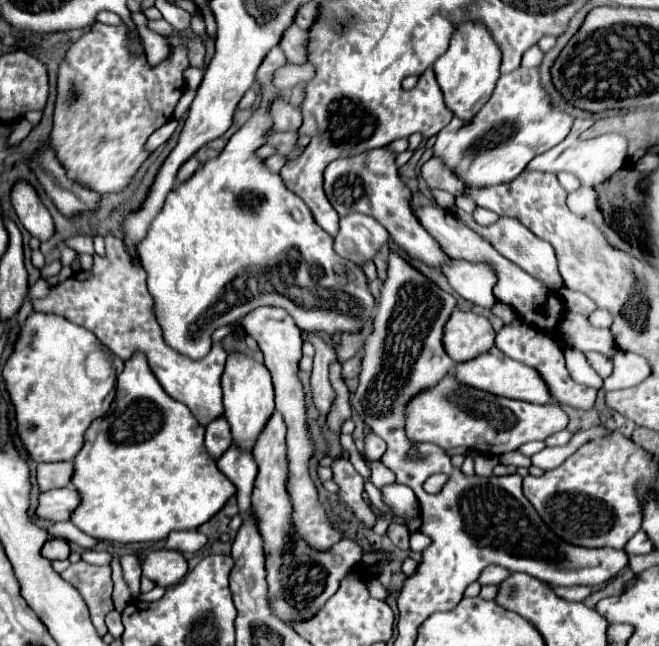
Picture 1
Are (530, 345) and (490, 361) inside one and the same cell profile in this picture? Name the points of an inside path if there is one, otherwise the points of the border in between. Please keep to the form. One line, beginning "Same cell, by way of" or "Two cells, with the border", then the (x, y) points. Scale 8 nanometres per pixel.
Two cells, with the border (495, 345), (509, 358), (535, 368), (547, 383), (557, 404)

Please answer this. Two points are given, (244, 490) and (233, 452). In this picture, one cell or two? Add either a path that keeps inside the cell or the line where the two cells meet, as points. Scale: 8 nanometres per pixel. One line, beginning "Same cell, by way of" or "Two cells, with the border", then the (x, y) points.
Same cell, by way of (241, 483), (231, 470)

